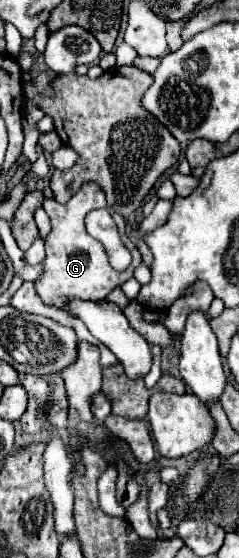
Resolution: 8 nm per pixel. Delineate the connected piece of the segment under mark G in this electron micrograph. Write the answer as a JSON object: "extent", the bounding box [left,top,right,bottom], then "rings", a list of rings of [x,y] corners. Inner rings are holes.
{"extent":[34,182,142,312],"rings":[[[92,182],[82,184],[82,188],[66,204],[54,202],[52,198],[44,198],[42,208],[50,216],[50,224],[52,224],[52,230],[50,230],[50,234],[44,240],[46,242],[46,258],[42,262],[44,270],[42,270],[42,276],[38,276],[38,280],[34,282],[36,292],[42,298],[42,302],[46,302],[50,306],[56,306],[56,308],[62,308],[64,312],[68,312],[66,300],[70,300],[70,298],[104,300],[106,294],[112,288],[116,288],[122,282],[126,282],[132,276],[132,272],[136,270],[136,266],[142,262],[138,248],[126,236],[126,224],[124,224],[124,218],[120,214],[112,212],[112,218],[114,218],[114,222],[118,226],[118,232],[120,232],[124,244],[132,252],[132,264],[130,264],[130,268],[126,272],[116,272],[108,264],[108,256],[106,256],[102,244],[98,240],[94,240],[86,232],[86,228],[84,228],[84,216],[90,210],[94,210],[94,208],[108,208],[104,192],[98,188],[98,184],[92,184]]]}

